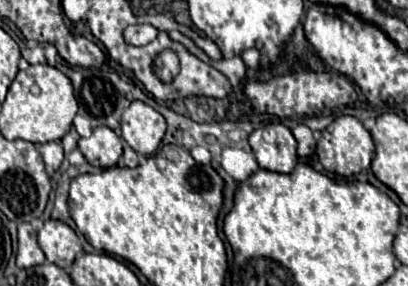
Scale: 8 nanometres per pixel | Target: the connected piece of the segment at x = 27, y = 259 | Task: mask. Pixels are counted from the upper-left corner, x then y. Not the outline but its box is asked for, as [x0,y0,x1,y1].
[16,223,44,269]

